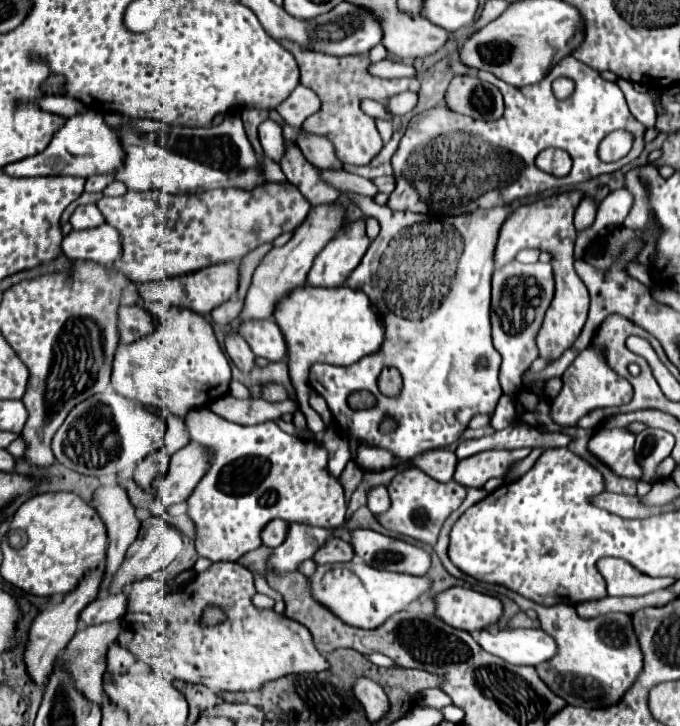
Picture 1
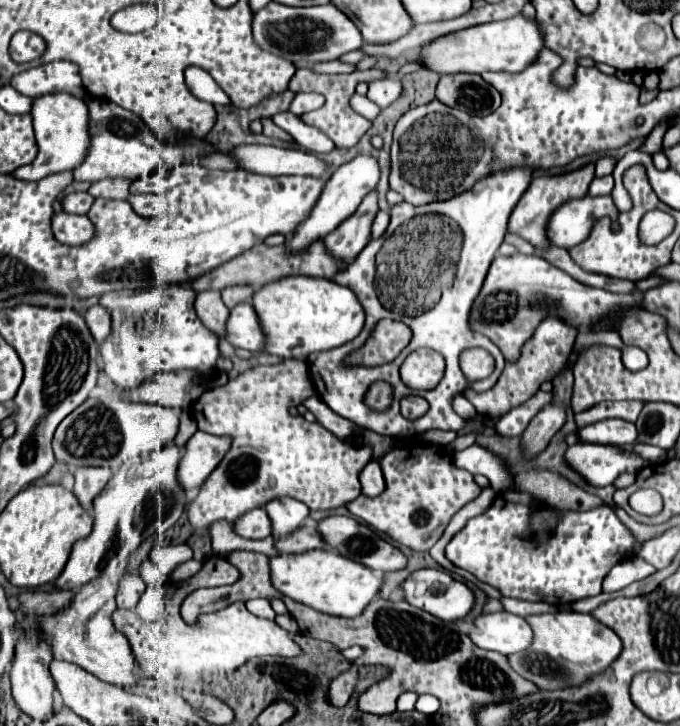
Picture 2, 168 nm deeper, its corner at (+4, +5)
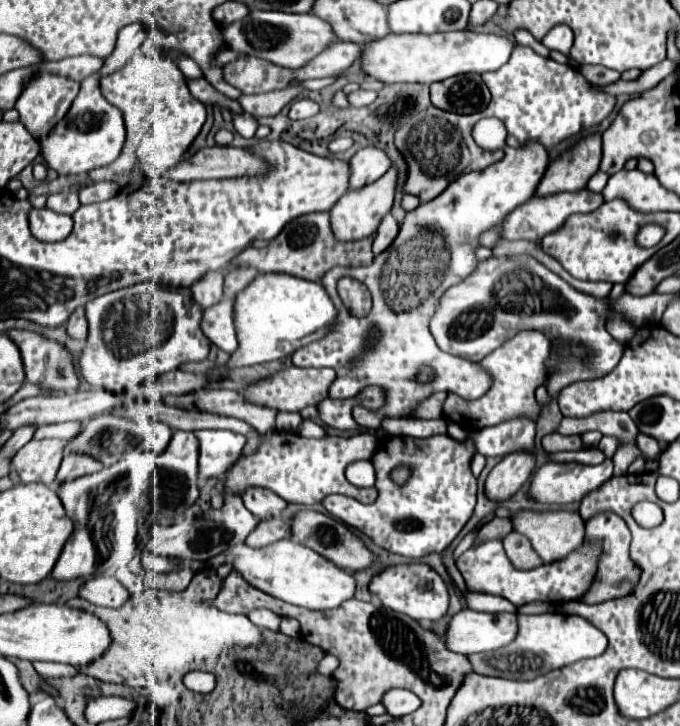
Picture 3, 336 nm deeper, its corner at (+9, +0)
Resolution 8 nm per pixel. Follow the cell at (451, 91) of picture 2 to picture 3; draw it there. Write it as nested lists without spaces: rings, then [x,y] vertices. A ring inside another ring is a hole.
[[[459,74],[431,84],[431,104],[447,112],[473,114],[483,110],[489,100],[489,88],[479,74]]]

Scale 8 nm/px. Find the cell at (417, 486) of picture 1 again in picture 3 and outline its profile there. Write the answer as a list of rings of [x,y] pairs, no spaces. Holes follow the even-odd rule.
[[[437,434],[431,438],[385,436],[379,440],[379,448],[371,458],[379,498],[373,504],[361,504],[349,496],[329,494],[321,504],[331,516],[357,528],[389,552],[413,560],[419,560],[431,552],[439,554],[453,542],[473,514],[477,480],[471,474],[471,460],[475,452],[477,450],[471,438],[457,442],[447,434]],[[399,464],[413,468],[413,474],[405,486],[395,486],[389,478],[389,472]]]

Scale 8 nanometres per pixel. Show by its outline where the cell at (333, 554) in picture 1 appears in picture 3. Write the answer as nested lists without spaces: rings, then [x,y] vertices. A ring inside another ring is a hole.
[[[271,516],[271,518],[265,518],[257,524],[257,528],[247,536],[245,544],[259,548],[259,546],[267,546],[269,542],[283,540],[283,538],[291,538],[289,524],[283,518]]]

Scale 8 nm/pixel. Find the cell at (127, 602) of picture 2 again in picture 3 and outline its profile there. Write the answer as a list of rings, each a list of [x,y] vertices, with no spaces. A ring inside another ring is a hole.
[[[95,576],[89,578],[81,588],[79,588],[79,598],[85,598],[87,602],[95,606],[109,606],[109,608],[119,608],[127,602],[129,592],[125,586],[111,578],[111,576]]]

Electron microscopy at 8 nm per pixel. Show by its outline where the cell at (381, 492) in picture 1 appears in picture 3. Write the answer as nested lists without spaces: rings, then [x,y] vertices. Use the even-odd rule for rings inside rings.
[[[359,460],[359,462],[351,462],[347,466],[347,480],[355,486],[361,486],[361,488],[367,488],[367,486],[373,486],[375,484],[375,470],[371,466],[369,460]]]

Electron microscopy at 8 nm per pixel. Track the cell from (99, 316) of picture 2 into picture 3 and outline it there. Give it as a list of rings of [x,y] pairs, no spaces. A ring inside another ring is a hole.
[[[73,310],[69,320],[67,320],[67,334],[75,340],[85,340],[87,338],[87,320],[85,320],[85,310]]]

